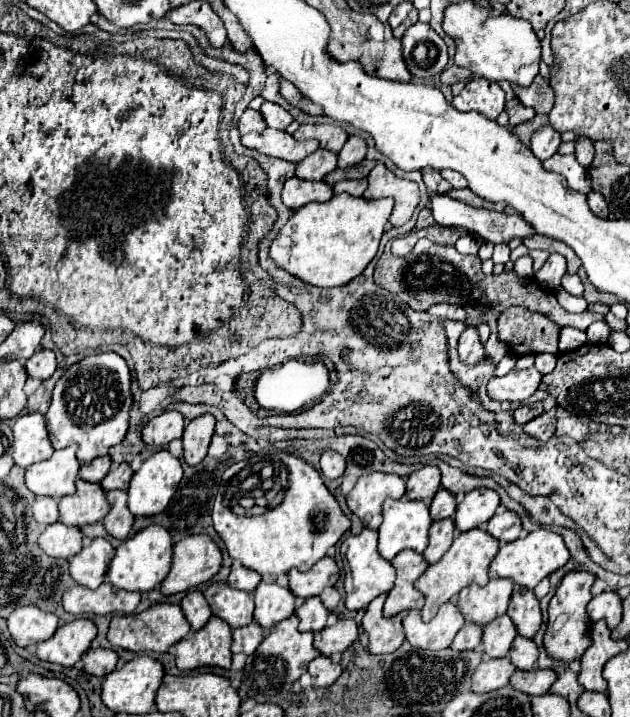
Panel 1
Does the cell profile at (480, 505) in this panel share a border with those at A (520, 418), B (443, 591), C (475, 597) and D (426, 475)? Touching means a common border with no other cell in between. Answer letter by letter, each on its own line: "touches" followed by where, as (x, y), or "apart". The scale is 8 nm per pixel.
A: apart
B: touches (470, 529)
C: apart
D: apart

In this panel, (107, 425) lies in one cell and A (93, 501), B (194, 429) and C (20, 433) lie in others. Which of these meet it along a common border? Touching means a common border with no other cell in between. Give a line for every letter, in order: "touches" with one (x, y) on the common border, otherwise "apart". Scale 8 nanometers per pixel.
A: apart
B: apart
C: touches (47, 433)

